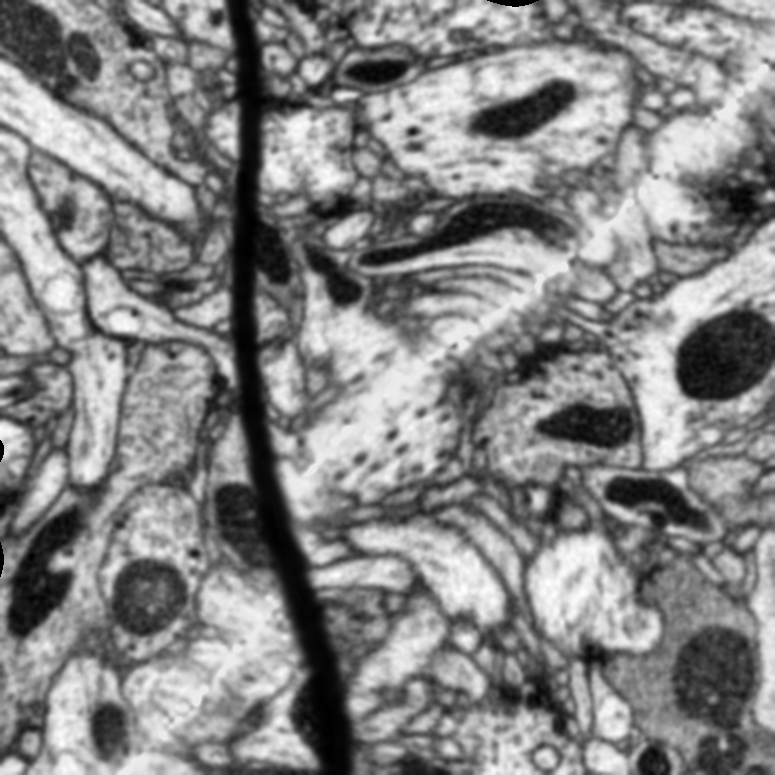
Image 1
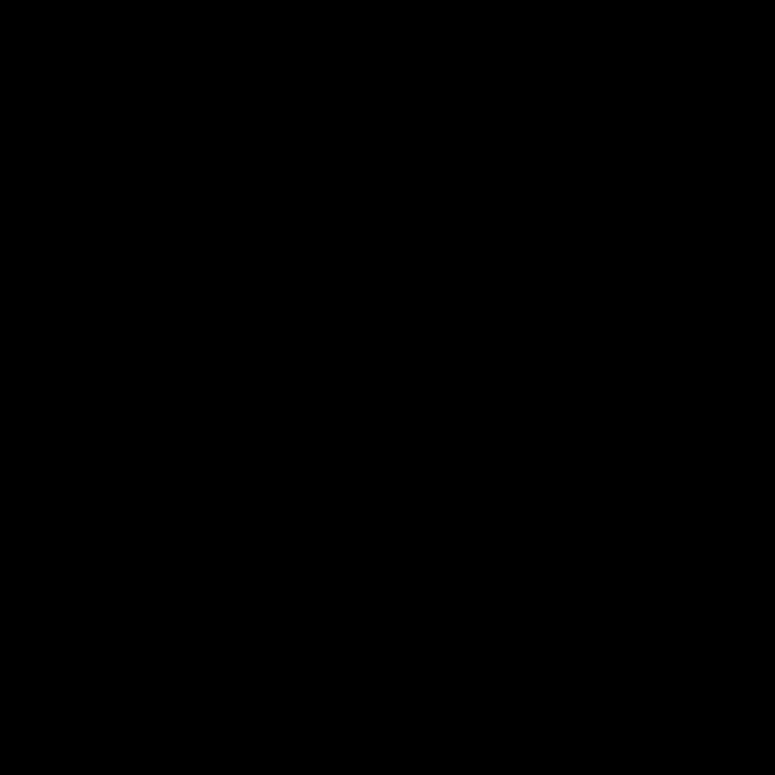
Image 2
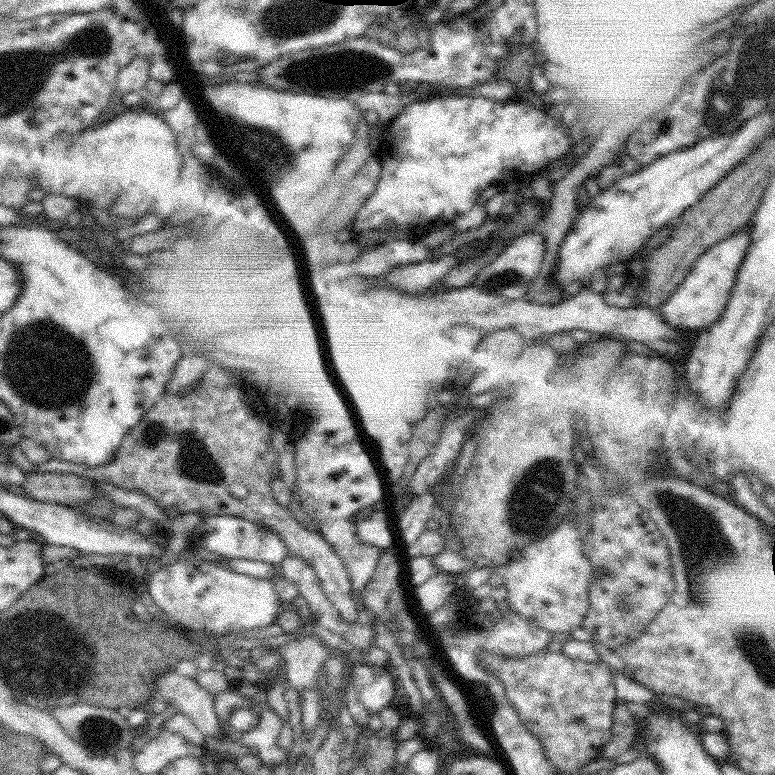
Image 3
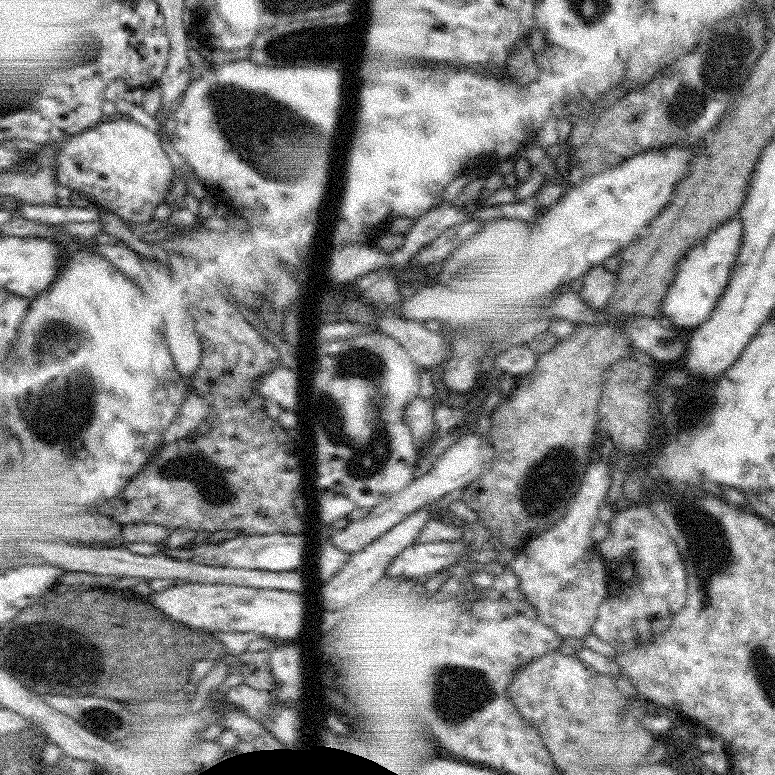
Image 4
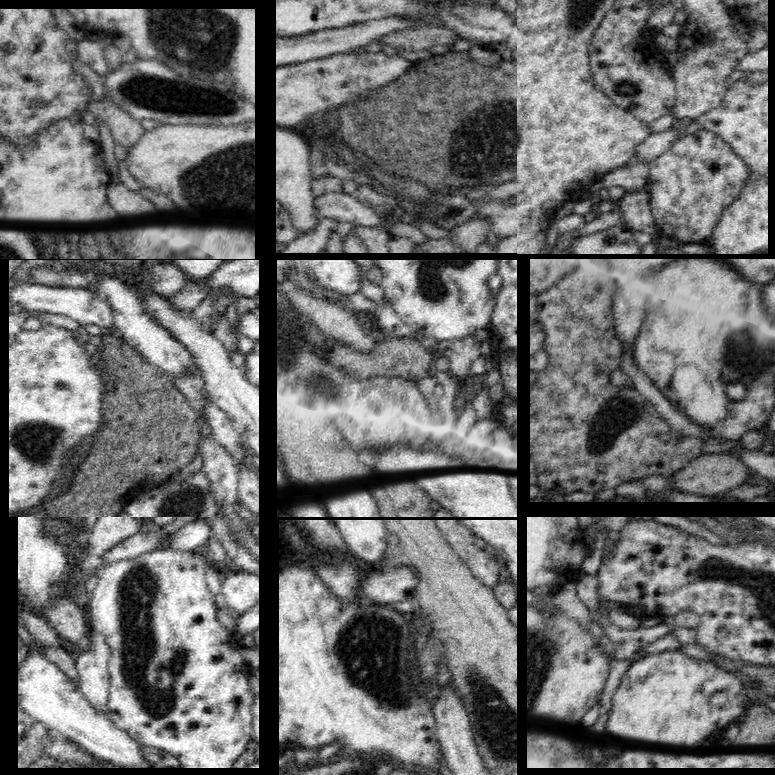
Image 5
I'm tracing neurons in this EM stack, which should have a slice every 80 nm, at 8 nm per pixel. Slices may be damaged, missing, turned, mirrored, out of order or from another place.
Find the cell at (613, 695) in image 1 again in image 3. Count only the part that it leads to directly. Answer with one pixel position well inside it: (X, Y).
(191, 700)

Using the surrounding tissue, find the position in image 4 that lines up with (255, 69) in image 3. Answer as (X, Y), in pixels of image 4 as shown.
(257, 40)

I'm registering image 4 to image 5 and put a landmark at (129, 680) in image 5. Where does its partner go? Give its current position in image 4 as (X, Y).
(388, 447)

